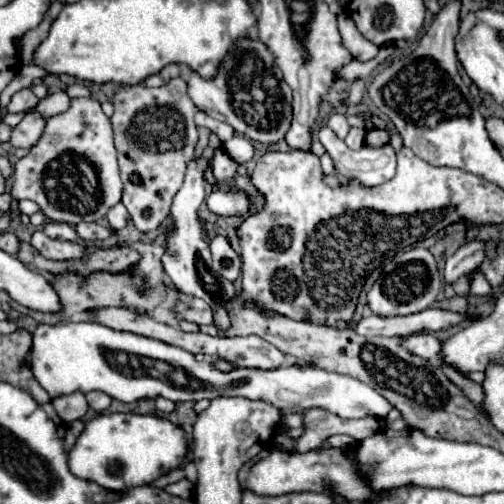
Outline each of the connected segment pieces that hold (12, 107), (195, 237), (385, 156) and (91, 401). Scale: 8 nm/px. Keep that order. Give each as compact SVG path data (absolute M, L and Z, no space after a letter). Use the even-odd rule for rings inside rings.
M22 89L22 91L18 91L18 93L12 95L6 111L8 113L24 113L24 111L34 109L38 103L40 103L40 99L30 89Z
M204 159L190 161L184 185L180 187L180 191L172 199L172 207L170 207L170 219L172 219L172 223L170 223L170 229L164 233L166 253L162 255L162 267L164 267L170 283L180 293L190 295L190 297L200 297L200 299L204 299L212 307L214 325L218 329L218 335L224 335L224 331L230 327L230 319L228 319L228 315L224 315L224 311L226 311L224 305L226 305L226 299L234 297L234 285L228 283L228 281L224 281L222 277L214 275L212 261L210 261L212 255L210 255L210 249L208 249L206 231L204 231L204 227L200 223L200 217L198 217L198 207L206 199L206 193L204 193L204 171L206 169L208 169L208 161L204 161ZM206 277L212 277L216 283L222 283L222 301L220 303L214 303L214 299L210 297L210 293L206 293L206 289L204 289Z
M320 129L318 137L328 149L336 171L346 179L358 179L364 187L376 187L396 175L396 151L390 145L378 149L364 145L352 151L332 129Z
M90 391L90 393L86 395L86 401L88 401L88 405L90 405L96 413L104 413L104 411L110 407L110 403L112 403L112 399L110 399L106 393L100 393L100 391Z

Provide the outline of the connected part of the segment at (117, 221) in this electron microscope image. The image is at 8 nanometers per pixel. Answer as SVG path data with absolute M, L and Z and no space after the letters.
M122 203L114 205L114 207L108 211L106 219L108 219L108 223L110 223L110 227L112 227L114 231L120 231L120 229L124 229L124 227L130 223L130 215L128 215L128 211L126 211L126 207L124 207Z

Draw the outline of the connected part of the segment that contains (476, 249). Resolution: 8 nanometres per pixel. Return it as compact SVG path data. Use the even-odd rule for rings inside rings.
M480 239L468 241L468 243L460 245L458 251L446 259L444 279L448 285L452 285L456 279L468 275L476 265L482 263L482 259L484 259L482 245L484 245L484 241L480 241Z

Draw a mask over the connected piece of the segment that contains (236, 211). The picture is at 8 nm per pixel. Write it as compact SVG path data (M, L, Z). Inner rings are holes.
M212 191L206 199L206 205L216 215L242 215L248 213L248 197L238 191Z

